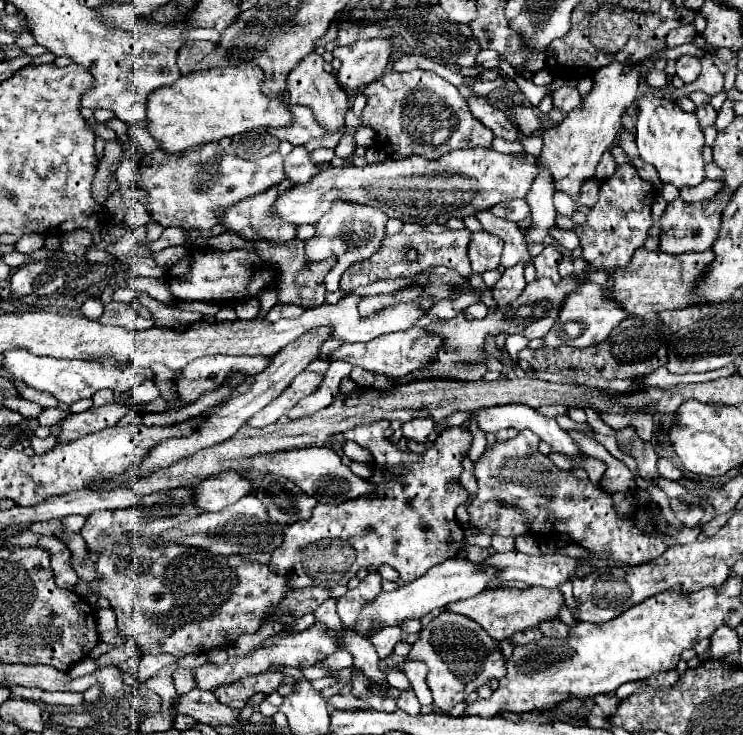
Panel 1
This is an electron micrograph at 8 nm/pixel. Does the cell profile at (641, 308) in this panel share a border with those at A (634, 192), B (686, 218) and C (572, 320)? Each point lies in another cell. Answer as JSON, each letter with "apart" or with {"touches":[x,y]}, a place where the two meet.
{"A":{"touches":[629,260]},"B":{"touches":[683,252]},"C":{"touches":[617,303]}}

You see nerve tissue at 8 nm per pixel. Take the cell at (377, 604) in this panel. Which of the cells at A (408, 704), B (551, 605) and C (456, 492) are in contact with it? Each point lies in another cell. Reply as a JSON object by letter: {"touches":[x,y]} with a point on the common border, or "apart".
{"A":"apart","B":{"touches":[467,598]},"C":{"touches":[430,568]}}

